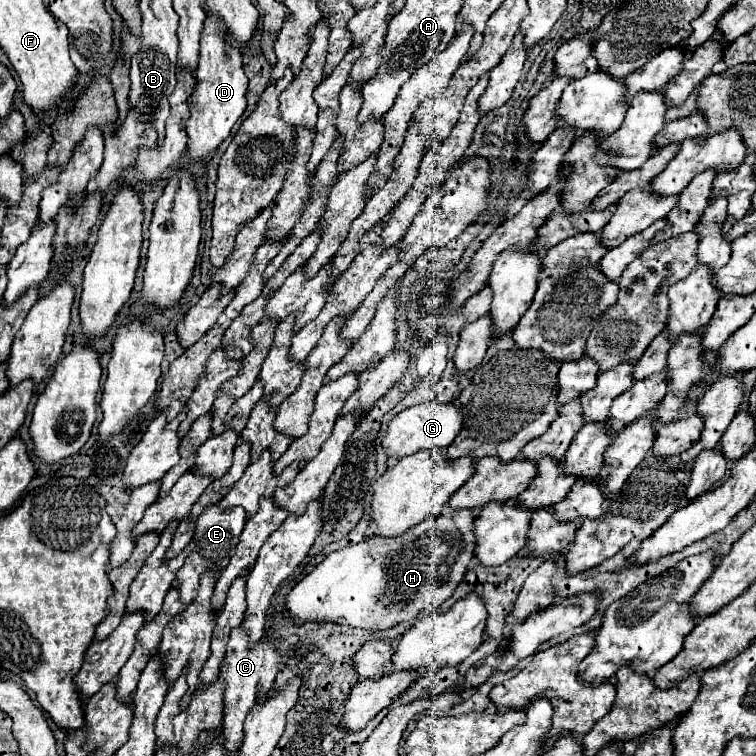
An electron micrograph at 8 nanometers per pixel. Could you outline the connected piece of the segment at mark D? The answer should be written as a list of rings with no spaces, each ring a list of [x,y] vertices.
[[[206,19],[200,39],[200,63],[196,69],[196,85],[190,97],[190,119],[188,119],[188,155],[192,161],[200,161],[204,167],[214,157],[218,145],[230,135],[234,123],[246,109],[248,77],[242,69],[242,55],[222,55],[222,39],[218,39],[218,27]]]

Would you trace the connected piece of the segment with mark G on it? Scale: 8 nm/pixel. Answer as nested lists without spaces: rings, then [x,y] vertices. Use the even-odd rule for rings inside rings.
[[[426,401],[420,405],[412,405],[404,411],[400,411],[394,419],[390,419],[388,423],[388,433],[386,439],[382,441],[388,457],[406,457],[412,455],[414,451],[420,449],[432,449],[432,451],[444,451],[454,437],[458,435],[458,431],[462,429],[462,409],[458,407],[458,403],[434,403],[434,401]]]

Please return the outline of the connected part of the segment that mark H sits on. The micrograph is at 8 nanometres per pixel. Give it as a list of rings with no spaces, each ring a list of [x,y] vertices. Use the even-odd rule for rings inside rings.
[[[456,509],[446,515],[434,515],[424,523],[412,527],[404,535],[398,537],[382,537],[372,535],[356,545],[348,545],[344,549],[332,551],[326,555],[322,563],[318,563],[312,573],[308,573],[290,593],[284,605],[284,611],[294,623],[302,621],[336,621],[346,623],[350,627],[374,629],[382,631],[394,627],[396,623],[410,621],[420,611],[438,611],[440,605],[452,595],[454,587],[460,583],[462,575],[468,569],[470,559],[476,549],[474,535],[474,511],[472,509]]]

